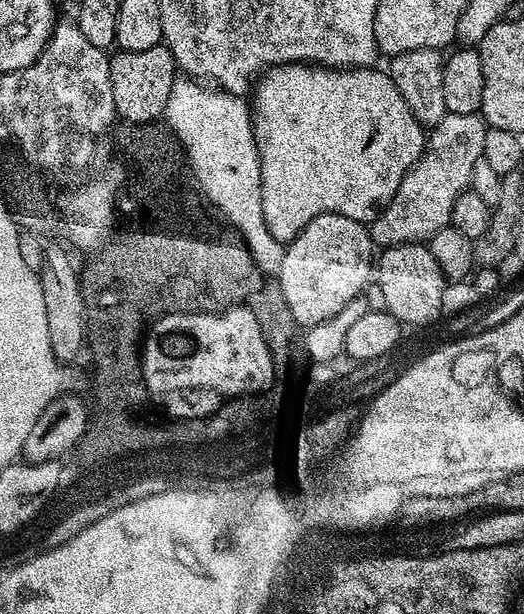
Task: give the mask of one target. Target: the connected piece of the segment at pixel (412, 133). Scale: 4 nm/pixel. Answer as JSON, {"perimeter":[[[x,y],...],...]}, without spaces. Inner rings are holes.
{"perimeter":[[[279,64],[271,68],[257,81],[253,89],[254,104],[252,100],[252,127],[254,130],[254,145],[258,147],[258,161],[260,162],[260,174],[262,175],[262,209],[264,210],[264,222],[272,234],[272,238],[289,242],[295,240],[300,230],[312,222],[320,214],[335,212],[344,218],[358,220],[367,226],[382,215],[382,209],[387,208],[393,200],[393,196],[404,181],[404,176],[422,156],[426,148],[427,129],[408,110],[408,102],[400,98],[400,90],[392,82],[392,78],[385,72],[377,72],[377,67],[368,68],[323,68],[313,64]]]}

